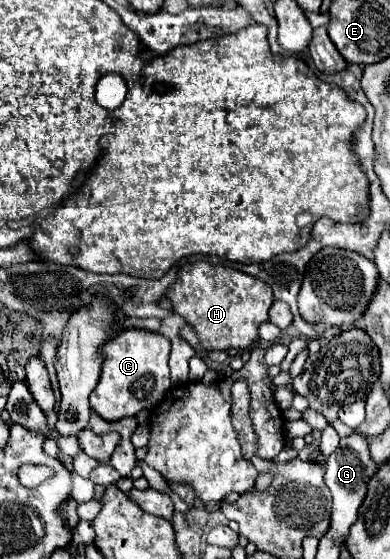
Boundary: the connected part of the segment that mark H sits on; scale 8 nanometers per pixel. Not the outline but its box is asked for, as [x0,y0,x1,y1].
[167,261,273,351]

